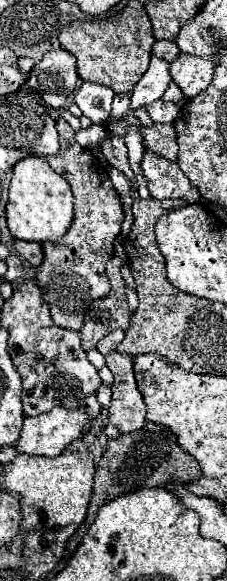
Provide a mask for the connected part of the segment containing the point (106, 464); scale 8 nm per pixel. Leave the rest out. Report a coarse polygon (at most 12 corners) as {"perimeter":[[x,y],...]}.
{"perimeter":[[163,424],[109,440],[85,532],[115,496],[199,480],[199,462]]}

